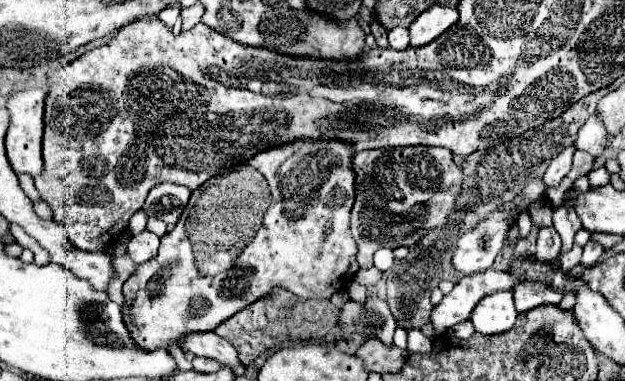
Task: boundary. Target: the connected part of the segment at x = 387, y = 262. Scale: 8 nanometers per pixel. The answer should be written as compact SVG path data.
M379 249L377 253L375 253L375 267L379 269L379 271L387 271L387 269L391 269L393 267L393 251L391 249Z

